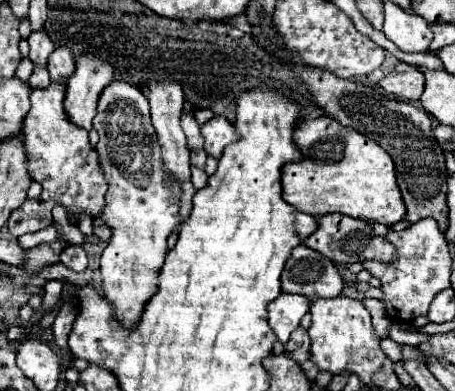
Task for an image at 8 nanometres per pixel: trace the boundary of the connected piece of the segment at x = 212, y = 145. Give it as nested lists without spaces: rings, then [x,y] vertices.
[[[220,115],[212,117],[208,123],[202,125],[202,137],[204,137],[204,151],[216,159],[222,157],[222,151],[228,143],[234,143],[240,139],[232,123]]]

